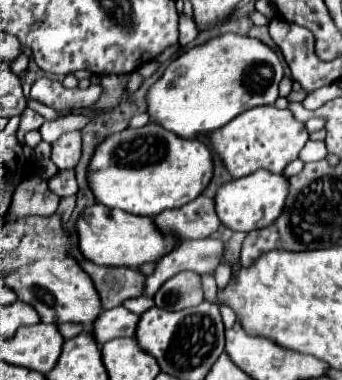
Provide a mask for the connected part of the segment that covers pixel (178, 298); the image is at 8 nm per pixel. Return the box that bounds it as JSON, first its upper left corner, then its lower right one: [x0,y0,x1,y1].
[154,271,202,311]

